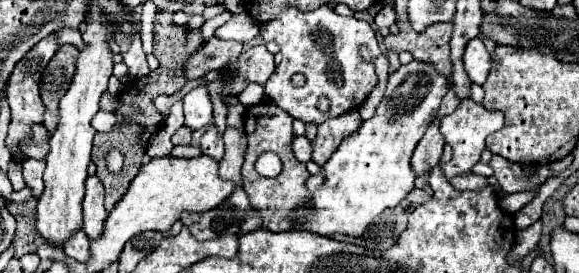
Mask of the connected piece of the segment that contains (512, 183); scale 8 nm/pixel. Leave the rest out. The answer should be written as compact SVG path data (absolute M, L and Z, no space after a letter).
M498 154L492 156L490 166L494 168L494 178L496 178L496 182L498 182L498 186L500 186L502 192L536 190L538 186L542 186L552 176L552 166L550 164L538 168L536 174L526 176L524 170L518 164L514 164L514 162L498 156Z

